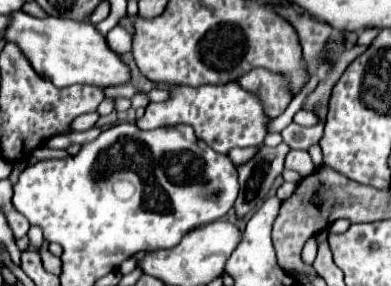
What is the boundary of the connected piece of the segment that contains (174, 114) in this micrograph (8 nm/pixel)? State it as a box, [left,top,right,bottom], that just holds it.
[137,83,267,155]

